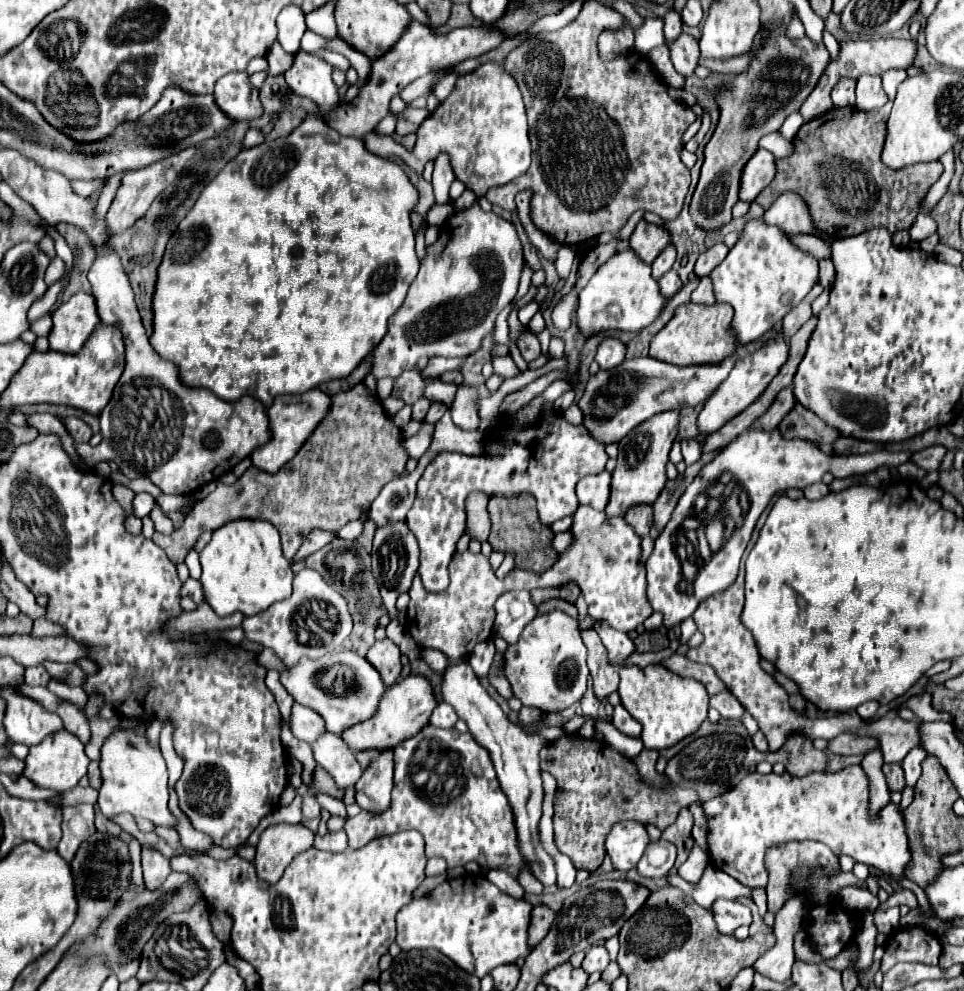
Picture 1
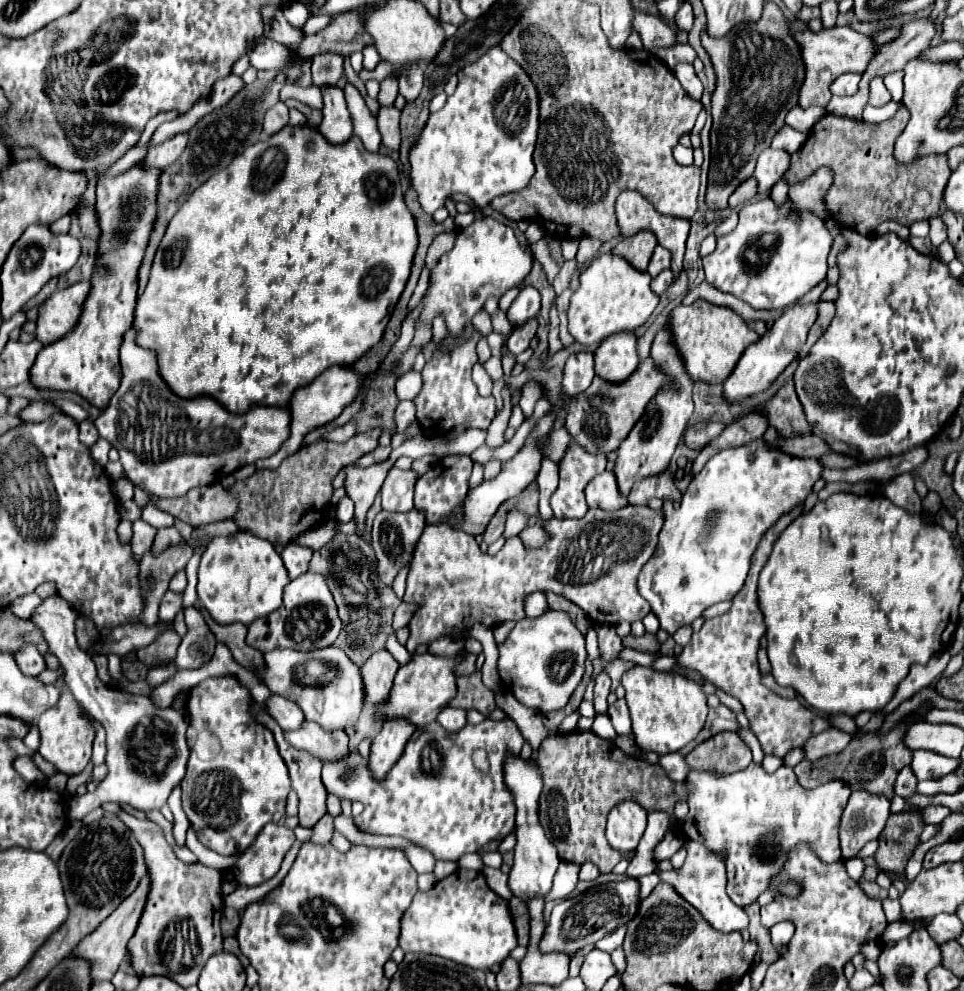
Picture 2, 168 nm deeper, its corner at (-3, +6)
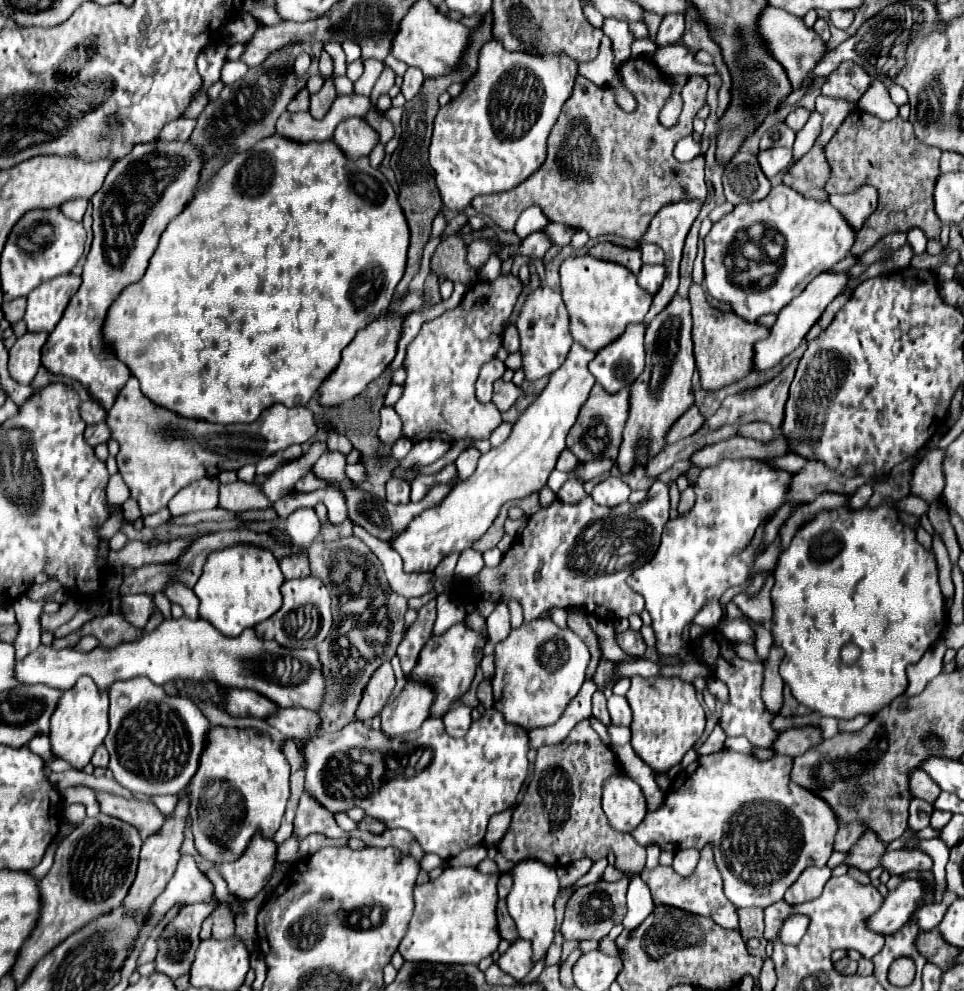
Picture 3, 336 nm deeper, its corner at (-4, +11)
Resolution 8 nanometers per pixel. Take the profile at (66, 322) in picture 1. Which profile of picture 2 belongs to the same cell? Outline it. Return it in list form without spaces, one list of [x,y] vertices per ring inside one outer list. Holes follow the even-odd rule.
[[[76,283],[64,291],[54,291],[38,315],[36,339],[42,345],[50,345],[68,335],[78,325],[88,295],[90,283]]]

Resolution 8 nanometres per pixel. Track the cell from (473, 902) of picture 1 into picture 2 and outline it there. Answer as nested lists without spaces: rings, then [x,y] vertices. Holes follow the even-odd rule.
[[[462,869],[436,881],[430,891],[414,895],[412,905],[402,915],[400,941],[402,951],[430,953],[482,971],[502,963],[518,945],[508,901],[488,887],[482,871],[470,875]]]

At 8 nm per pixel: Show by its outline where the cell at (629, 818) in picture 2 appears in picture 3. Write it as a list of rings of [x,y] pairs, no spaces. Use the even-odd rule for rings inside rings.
[[[613,774],[603,784],[603,812],[615,830],[631,832],[647,814],[645,796],[627,774]]]

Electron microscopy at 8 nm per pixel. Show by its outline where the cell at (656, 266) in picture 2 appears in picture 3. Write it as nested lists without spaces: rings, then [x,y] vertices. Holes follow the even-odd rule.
[[[643,244],[641,252],[643,252],[643,264],[663,264],[665,260],[663,250],[657,244]]]

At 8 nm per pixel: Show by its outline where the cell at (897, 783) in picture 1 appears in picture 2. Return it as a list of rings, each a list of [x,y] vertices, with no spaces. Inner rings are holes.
[[[904,767],[904,769],[898,773],[894,793],[896,793],[896,795],[900,795],[900,797],[910,797],[910,795],[914,795],[916,783],[918,783],[918,779],[914,777],[912,769],[910,769],[910,767]]]

